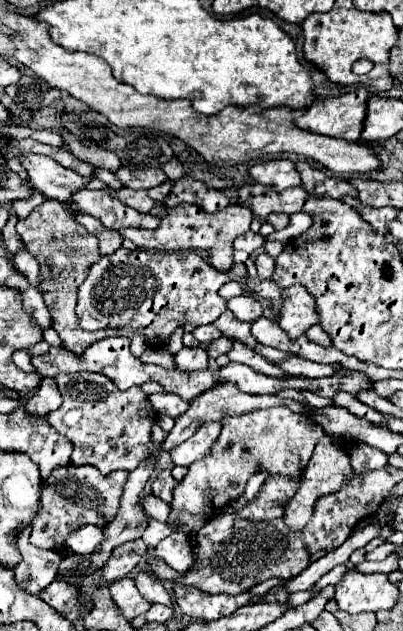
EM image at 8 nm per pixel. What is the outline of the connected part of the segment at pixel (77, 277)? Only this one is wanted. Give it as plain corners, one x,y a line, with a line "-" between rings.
45,199
39,207
35,207
33,211
31,211
31,215
27,217
27,219
19,219
19,223
17,223
17,231
19,231
19,235
21,235
21,239
25,241
25,245
27,245
27,249
29,249
29,253
39,261
39,265
41,265
41,269
43,269
43,273
41,273
41,285
39,285
39,291
43,293
43,299
45,299
45,305
47,305
47,309
49,309
49,313
51,313
51,317
53,317
53,329
59,333
59,337
63,339
63,347
65,349
69,349
69,351
73,351
73,353
83,353
89,345
93,345
95,341
99,341
99,339
105,339
105,337
115,337
115,336
123,336
129,337
133,341
133,353
141,353
143,351
143,339
146,342
146,337
138,332
133,331
125,331
125,329
121,329
121,331
85,331
85,329
81,329
79,327
79,319
77,319
77,315
75,315
75,305
77,305
77,297
73,297
73,295
77,295
77,289
79,289
79,285
85,281
85,277
87,277
87,273
89,273
89,269
91,269
91,265
93,263
97,263
100,257
99,252
99,241
94,235
89,235
77,221
75,221
75,217
71,217
71,207
69,205
63,205
63,203
59,203
59,201
53,201
53,199

